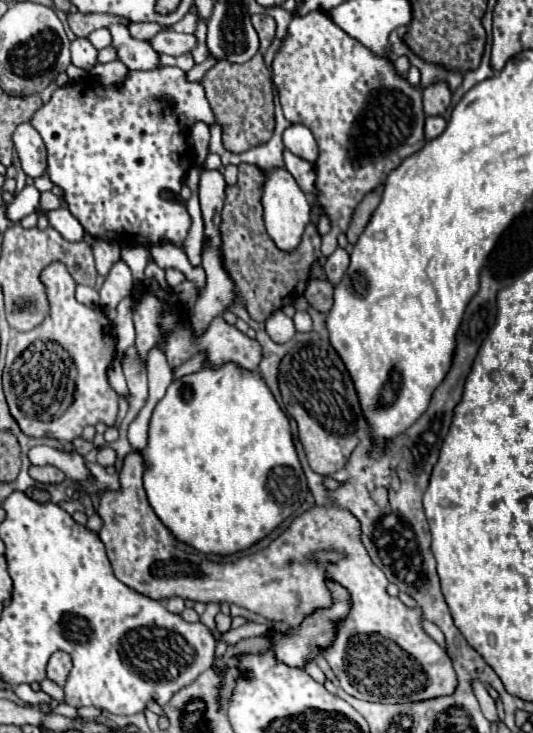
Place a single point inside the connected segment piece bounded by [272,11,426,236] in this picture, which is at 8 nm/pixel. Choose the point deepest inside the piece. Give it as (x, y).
(366, 119)

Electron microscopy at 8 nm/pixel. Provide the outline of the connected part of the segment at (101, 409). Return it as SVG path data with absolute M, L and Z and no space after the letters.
M56 262L42 272L42 282L50 298L50 316L42 326L22 334L18 332L8 342L8 356L4 368L4 394L12 416L26 436L52 436L62 442L78 438L88 424L104 422L112 426L118 414L118 394L108 386L106 372L114 358L114 340L110 336L110 320L102 308L88 308L74 298L74 280L68 270Z

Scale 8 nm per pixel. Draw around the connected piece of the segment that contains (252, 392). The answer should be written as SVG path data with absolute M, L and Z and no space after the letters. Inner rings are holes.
M226 364L220 370L202 368L196 374L190 374L190 376L184 376L182 380L172 382L166 396L154 408L154 414L150 420L148 446L140 454L144 460L144 490L146 490L146 496L148 496L152 510L162 520L162 524L174 534L174 538L178 542L184 542L186 546L192 546L194 550L198 550L202 554L230 556L234 552L248 550L250 546L254 546L256 542L266 538L270 532L274 532L286 518L290 518L290 514L294 514L302 506L302 502L306 498L306 490L308 490L298 454L296 454L294 444L292 444L292 434L290 434L290 424L288 424L286 414L278 406L276 398L272 396L270 388L262 380L260 372L238 370L238 366L234 366L234 364Z

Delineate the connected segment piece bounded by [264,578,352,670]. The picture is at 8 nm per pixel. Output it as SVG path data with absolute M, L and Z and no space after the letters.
M326 578L326 588L332 596L332 606L328 608L316 608L312 614L308 614L306 618L302 618L302 622L298 626L286 626L282 622L270 622L270 632L264 634L264 638L270 640L270 652L274 654L274 658L290 668L300 668L304 670L304 666L312 660L316 660L316 656L320 656L322 650L326 650L328 646L332 646L332 642L336 640L338 634L338 626L344 622L344 618L348 616L350 608L352 608L352 598L350 592L338 584L336 580Z

